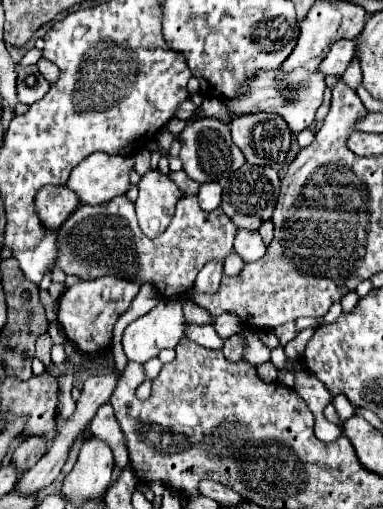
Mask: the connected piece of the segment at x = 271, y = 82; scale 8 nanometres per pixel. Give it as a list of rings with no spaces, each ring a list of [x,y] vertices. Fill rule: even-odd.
[[[276,68],[268,72],[258,72],[256,80],[248,88],[248,94],[242,94],[236,100],[226,102],[226,106],[230,114],[248,114],[256,110],[274,112],[282,116],[290,124],[290,130],[296,134],[314,122],[314,114],[324,100],[324,92],[326,92],[326,84],[320,72],[306,72],[302,68],[294,72],[282,72],[282,68]]]

